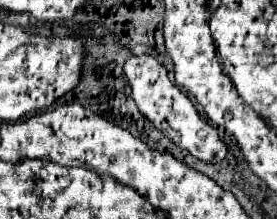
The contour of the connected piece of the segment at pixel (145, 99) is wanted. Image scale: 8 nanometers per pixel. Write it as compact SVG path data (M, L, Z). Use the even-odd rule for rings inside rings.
M138 55L138 57L130 57L124 63L124 73L130 77L130 81L124 79L126 93L132 95L132 87L134 87L134 101L138 105L140 113L150 117L150 121L156 123L158 129L166 131L176 145L190 151L194 157L198 157L202 161L210 161L210 163L216 161L218 163L224 159L226 145L220 141L218 131L200 117L200 113L196 111L196 107L192 105L188 95L182 93L170 81L164 65L160 65L152 55ZM130 83L132 83L132 87L130 87Z

